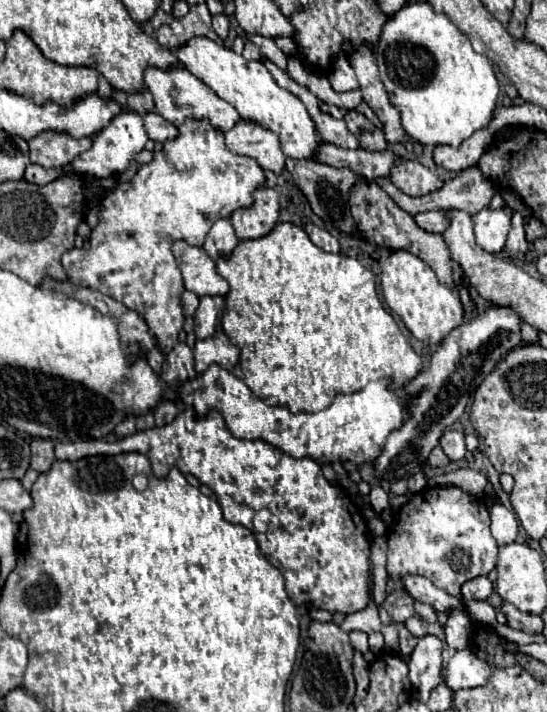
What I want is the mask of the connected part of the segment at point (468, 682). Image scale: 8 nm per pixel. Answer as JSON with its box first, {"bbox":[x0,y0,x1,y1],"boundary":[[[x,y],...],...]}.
{"bbox":[446,649,496,691],"boundary":[[[462,649],[446,665],[446,685],[454,691],[486,685],[490,675],[496,671],[492,663],[480,659],[474,651]]]}

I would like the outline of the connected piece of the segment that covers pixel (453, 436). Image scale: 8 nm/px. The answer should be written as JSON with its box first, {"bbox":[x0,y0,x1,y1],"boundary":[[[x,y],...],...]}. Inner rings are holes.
{"bbox":[440,431,466,459],"boundary":[[[446,431],[440,439],[440,447],[444,449],[444,453],[452,459],[464,459],[466,455],[466,443],[464,443],[464,433],[462,431]]]}

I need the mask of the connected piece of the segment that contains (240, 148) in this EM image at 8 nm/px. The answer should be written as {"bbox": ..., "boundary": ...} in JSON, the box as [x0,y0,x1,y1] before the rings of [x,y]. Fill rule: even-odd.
{"bbox":[226,119,286,175],"boundary":[[[240,119],[228,131],[226,145],[230,145],[232,153],[254,157],[262,169],[268,169],[276,175],[286,169],[286,155],[280,147],[278,135],[254,121]]]}

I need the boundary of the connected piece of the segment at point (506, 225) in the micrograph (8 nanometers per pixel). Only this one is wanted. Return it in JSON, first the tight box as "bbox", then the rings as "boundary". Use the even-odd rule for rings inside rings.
{"bbox":[472,207,510,253],"boundary":[[[486,207],[476,215],[472,215],[472,221],[476,243],[488,253],[498,253],[506,243],[506,235],[510,229],[510,215]]]}

